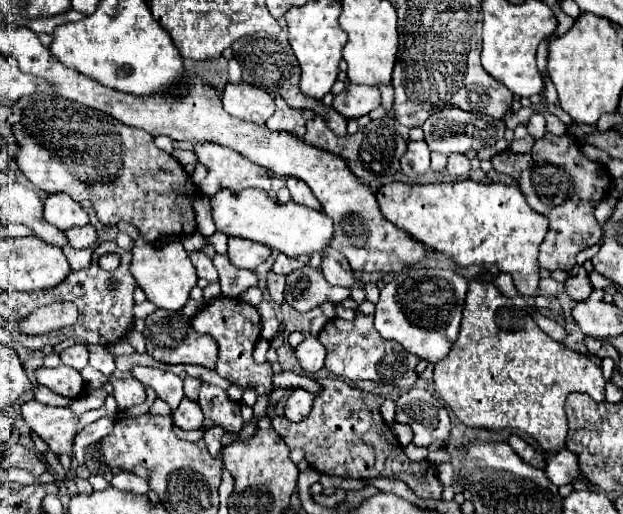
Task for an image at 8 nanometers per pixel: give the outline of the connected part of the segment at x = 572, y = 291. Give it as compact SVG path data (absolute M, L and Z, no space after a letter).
M578 266L578 274L576 274L576 268L570 272L570 278L564 282L564 288L566 288L566 294L576 302L582 302L590 296L592 284L588 280L588 272L584 270L584 266Z

